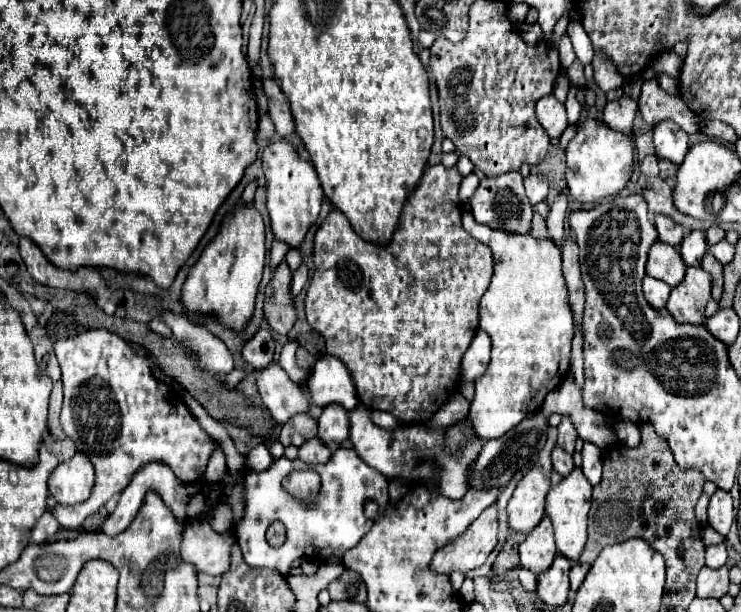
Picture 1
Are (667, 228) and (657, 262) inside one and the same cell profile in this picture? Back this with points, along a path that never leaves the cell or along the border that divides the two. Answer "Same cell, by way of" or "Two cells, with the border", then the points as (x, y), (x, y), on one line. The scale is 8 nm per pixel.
Two cells, with the border (658, 240), (662, 241), (662, 243), (667, 243), (672, 247), (679, 248)

